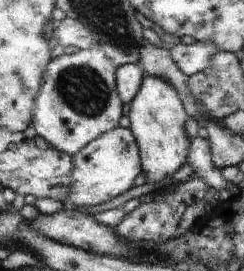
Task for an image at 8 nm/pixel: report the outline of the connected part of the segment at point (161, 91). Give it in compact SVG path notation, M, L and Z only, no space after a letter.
M143 73L138 91L130 100L127 128L132 132L139 149L140 173L145 184L169 180L186 163L189 138L183 126L187 118L175 89L161 78Z

